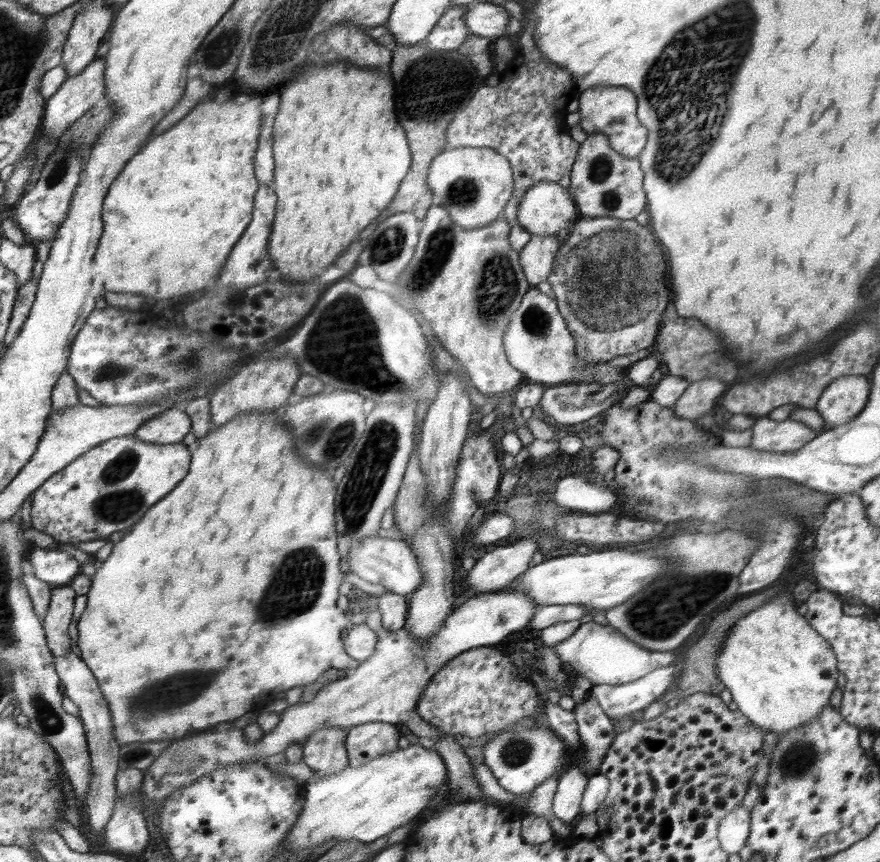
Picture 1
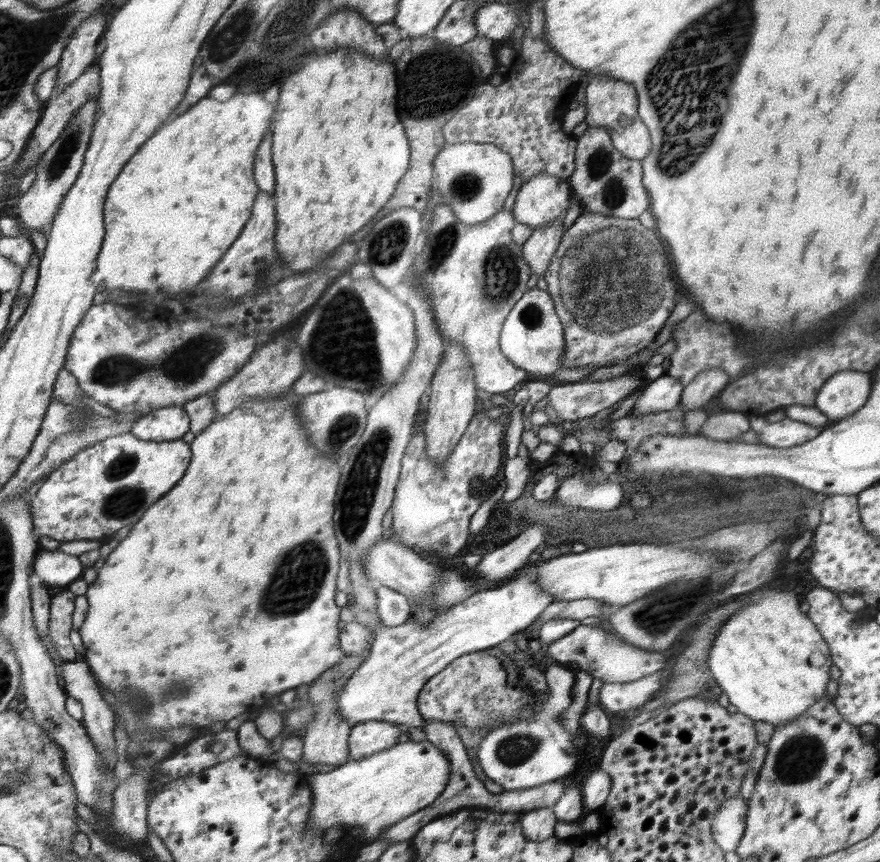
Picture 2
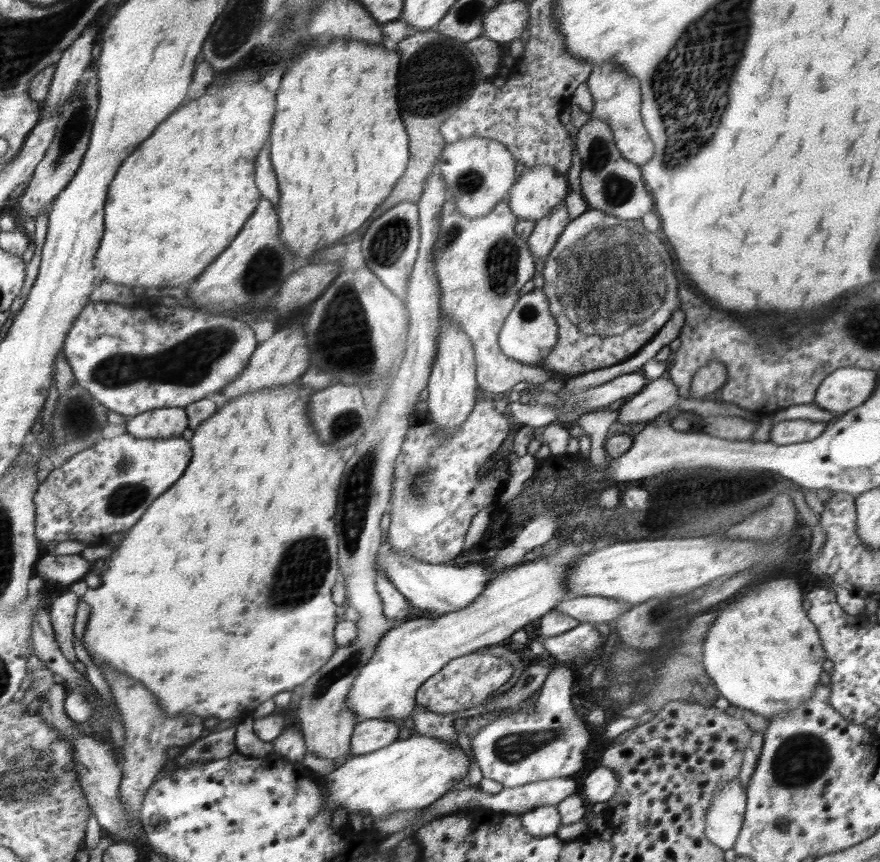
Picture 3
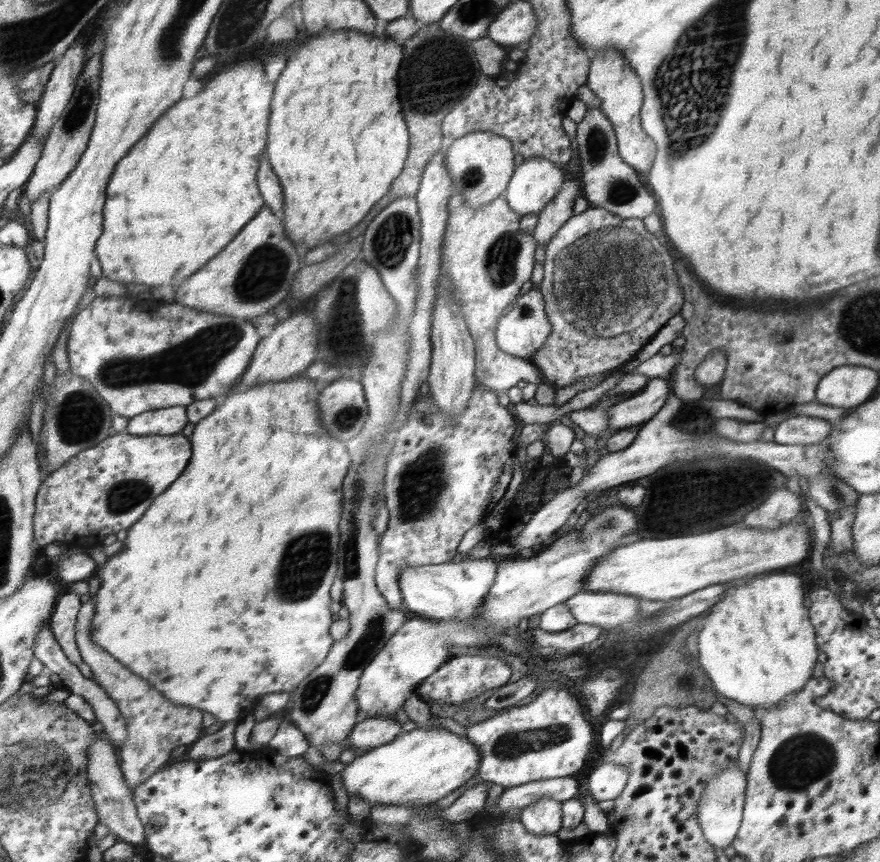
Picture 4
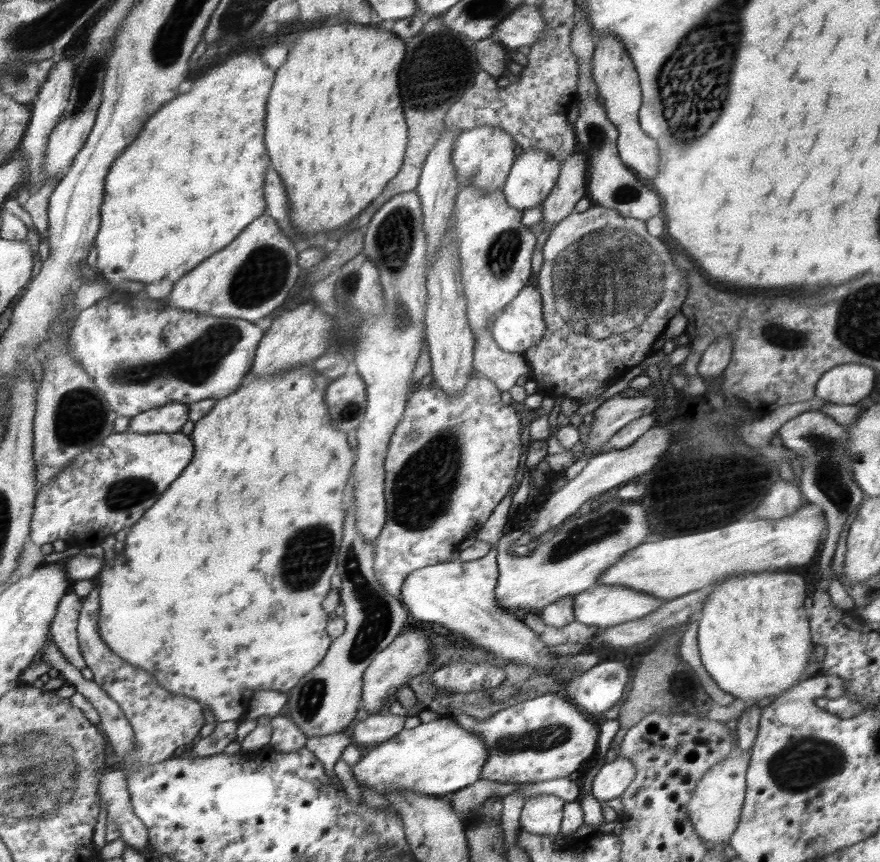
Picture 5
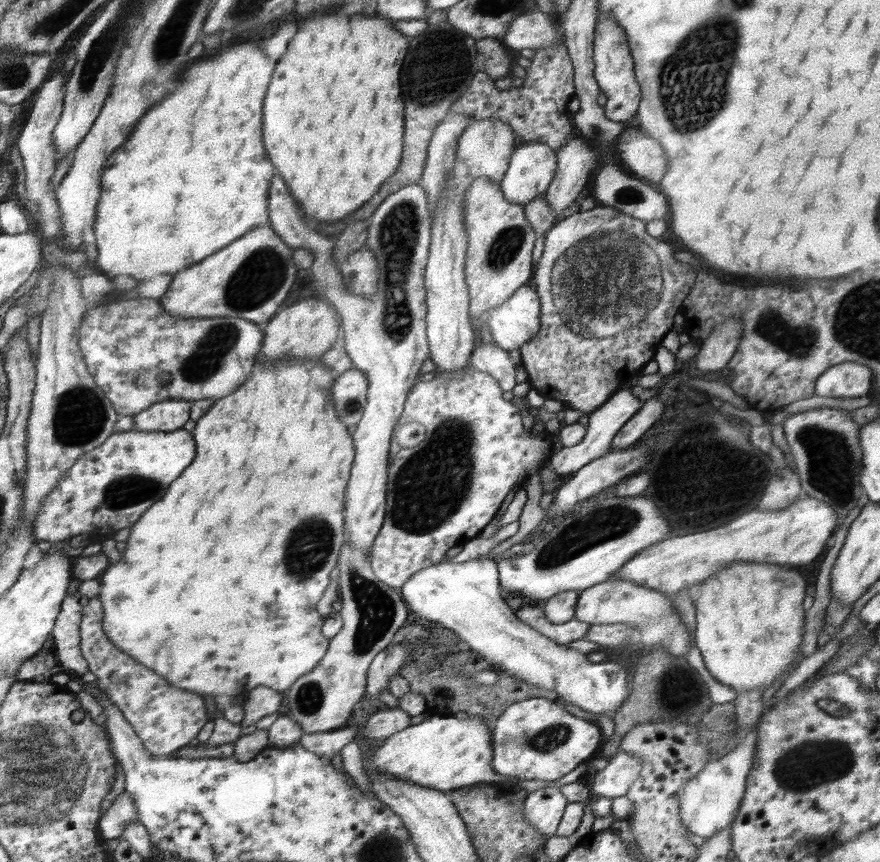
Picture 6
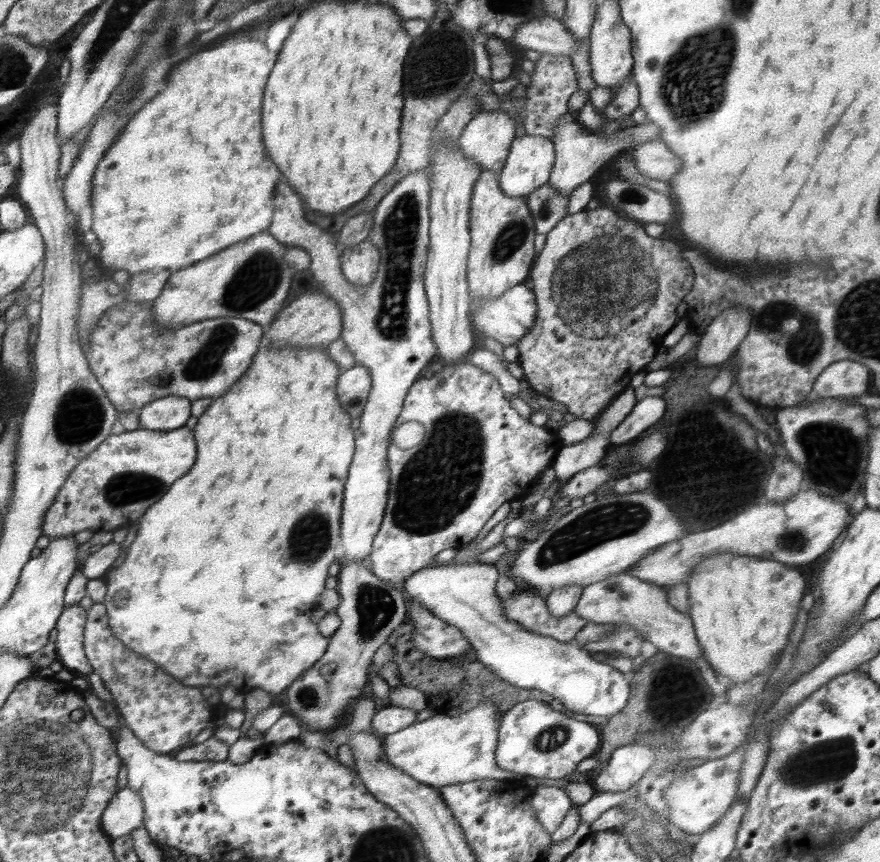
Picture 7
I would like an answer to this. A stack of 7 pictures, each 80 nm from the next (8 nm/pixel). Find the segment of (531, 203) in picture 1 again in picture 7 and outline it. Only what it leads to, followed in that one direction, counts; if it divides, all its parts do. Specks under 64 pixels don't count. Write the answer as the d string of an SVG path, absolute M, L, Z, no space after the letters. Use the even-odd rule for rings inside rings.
M528 136L516 138L511 144L510 154L499 173L499 184L510 197L527 198L532 192L549 183L554 146L550 138Z

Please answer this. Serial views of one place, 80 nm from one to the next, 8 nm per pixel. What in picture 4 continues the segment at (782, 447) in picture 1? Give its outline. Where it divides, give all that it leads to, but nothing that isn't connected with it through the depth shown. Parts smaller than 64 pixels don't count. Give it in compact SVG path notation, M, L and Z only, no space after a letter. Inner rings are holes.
M794 416L774 425L774 442L813 445L824 440L833 427L830 421L812 416Z

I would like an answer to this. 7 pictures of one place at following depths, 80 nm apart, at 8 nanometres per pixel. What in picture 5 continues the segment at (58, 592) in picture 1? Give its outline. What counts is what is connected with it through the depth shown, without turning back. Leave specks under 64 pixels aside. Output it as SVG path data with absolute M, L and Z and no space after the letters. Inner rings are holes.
M68 593L62 598L59 604L58 612L52 623L51 635L52 642L63 653L64 658L78 670L86 668L86 660L82 660L78 650L78 641L76 640L76 622L79 622L78 612L82 612L80 606L83 606L80 596L76 593Z

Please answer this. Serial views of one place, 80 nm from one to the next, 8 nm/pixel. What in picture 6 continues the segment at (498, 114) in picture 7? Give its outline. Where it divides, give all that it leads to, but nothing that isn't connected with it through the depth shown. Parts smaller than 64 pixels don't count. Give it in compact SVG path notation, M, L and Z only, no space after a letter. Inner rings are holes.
M487 118L486 120L474 120L468 128L460 135L457 142L457 149L455 156L457 163L467 168L467 173L472 179L486 177L492 182L500 183L513 155L514 129L510 124L506 124L496 118Z

